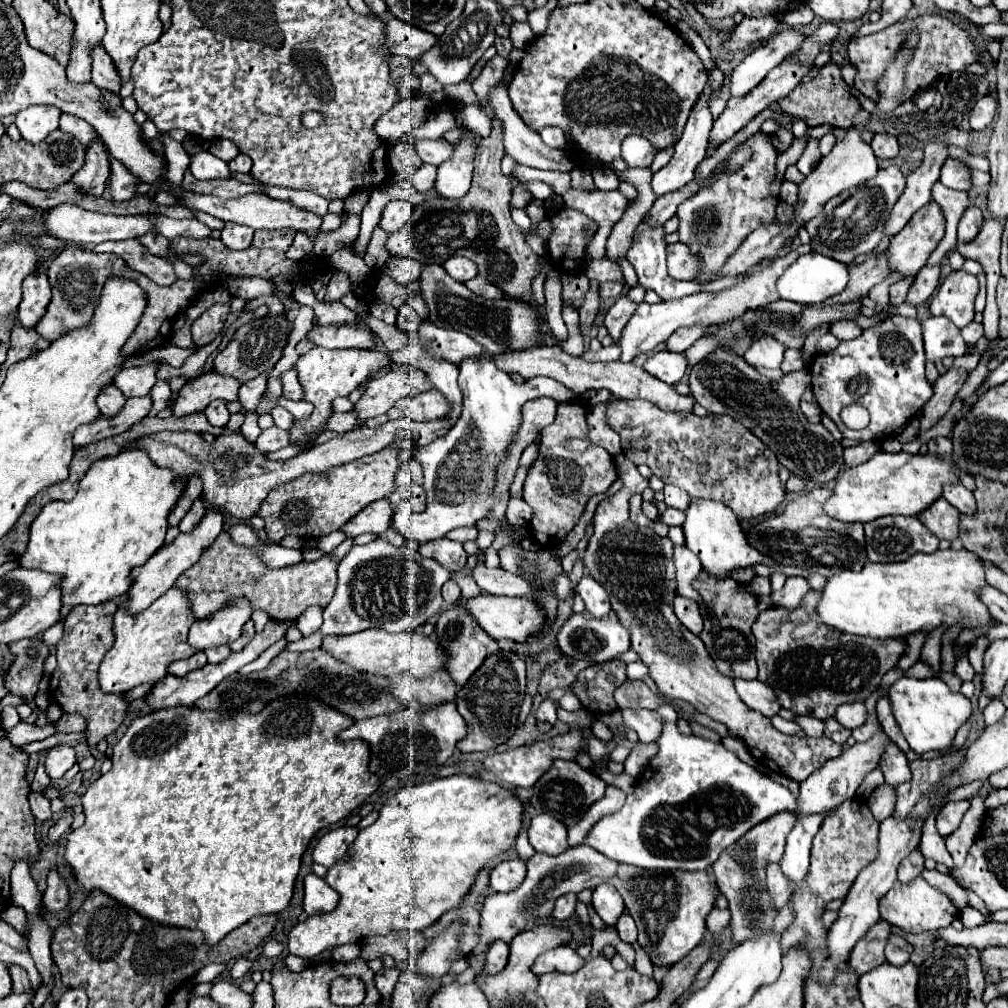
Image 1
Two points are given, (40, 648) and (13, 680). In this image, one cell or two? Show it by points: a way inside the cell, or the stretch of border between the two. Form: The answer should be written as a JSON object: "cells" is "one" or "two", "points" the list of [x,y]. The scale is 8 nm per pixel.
{"cells":"one","points":[[27,661],[13,672]]}

